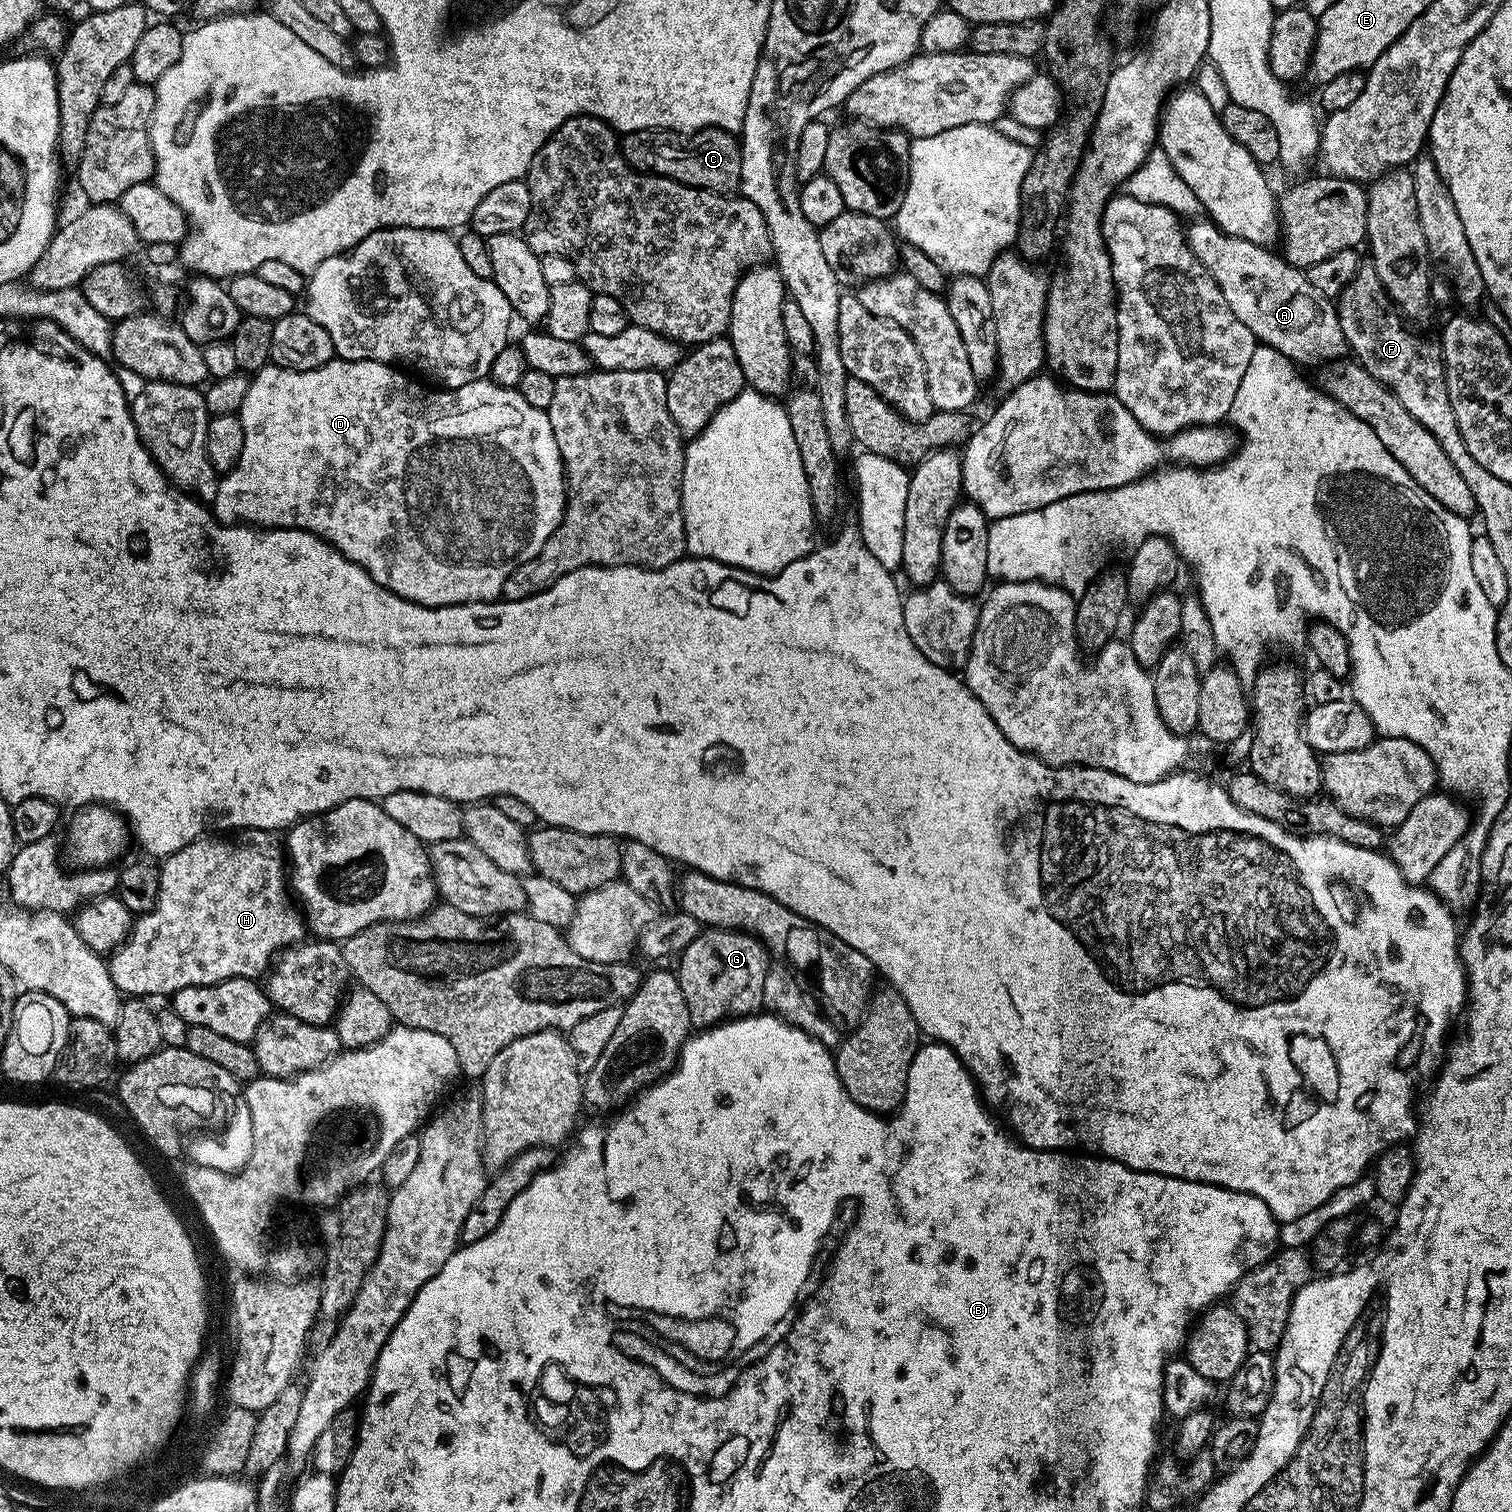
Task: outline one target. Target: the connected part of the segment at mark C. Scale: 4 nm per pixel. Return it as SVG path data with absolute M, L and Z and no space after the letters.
M704 128L700 132L689 133L663 130L630 132L620 140L620 151L636 171L667 176L669 180L687 184L690 188L705 188L707 192L724 188L732 194L740 186L742 158L739 139L720 128Z

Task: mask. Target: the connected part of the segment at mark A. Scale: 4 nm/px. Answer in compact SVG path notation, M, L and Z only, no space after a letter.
M1196 218L1187 225L1186 239L1192 253L1206 266L1208 273L1214 278L1217 286L1222 290L1230 310L1256 336L1257 341L1263 342L1267 347L1278 350L1282 355L1297 365L1316 364L1324 366L1329 362L1341 359L1343 352L1349 351L1346 338L1342 334L1342 322L1336 313L1335 303L1322 290L1314 290L1310 286L1310 278L1307 271L1294 267L1288 263L1283 255L1275 251L1263 248L1249 240L1243 240L1237 236L1228 236L1220 231L1211 219Z

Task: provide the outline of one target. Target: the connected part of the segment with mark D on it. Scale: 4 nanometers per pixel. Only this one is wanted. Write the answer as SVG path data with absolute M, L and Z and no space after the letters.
M334 358L329 364L323 364L314 370L306 370L305 372L290 370L289 368L280 368L277 364L269 363L267 368L255 373L249 379L249 389L246 390L245 400L242 402L238 411L240 421L244 427L242 454L238 458L236 465L229 472L225 472L219 477L216 486L216 496L210 501L210 507L216 519L221 524L235 524L239 522L258 528L301 528L307 532L314 533L316 536L321 536L327 544L332 545L333 548L336 548L346 558L350 558L350 562L362 566L366 570L366 574L370 574L370 578L374 578L374 582L378 582L378 586L386 586L386 590L390 590L395 596L401 596L410 602L421 604L427 608L441 608L442 606L450 606L451 604L471 604L474 600L487 602L497 599L503 593L504 583L509 574L518 566L530 562L540 553L542 546L546 546L550 534L554 534L554 530L559 526L561 518L564 517L564 501L566 499L564 463L562 462L562 454L558 448L558 442L554 438L554 430L550 426L548 413L545 409L539 408L538 406L530 406L530 402L526 402L526 398L522 398L519 390L498 386L491 378L472 380L469 384L461 388L436 390L436 393L431 396L418 381L411 380L404 372L407 371L401 370L399 367L391 364L383 364L377 360L346 360L343 358Z

